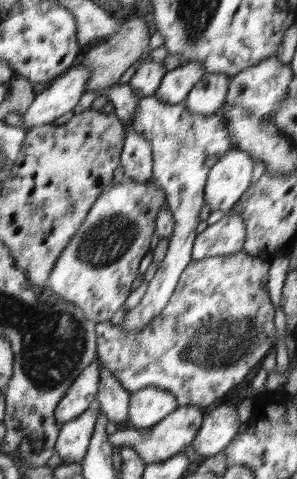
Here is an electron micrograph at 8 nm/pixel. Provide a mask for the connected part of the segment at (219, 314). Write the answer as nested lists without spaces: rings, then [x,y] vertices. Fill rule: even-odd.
[[[244,250],[199,261],[192,259],[161,315],[141,331],[129,333],[121,324],[111,322],[97,325],[101,364],[130,393],[155,386],[173,392],[182,406],[217,407],[229,391],[237,391],[237,387],[257,371],[257,365],[273,351],[273,344],[281,344],[277,339],[277,335],[281,335],[281,331],[277,331],[277,303],[270,299],[266,288],[269,271],[273,271],[273,263],[247,255]]]

